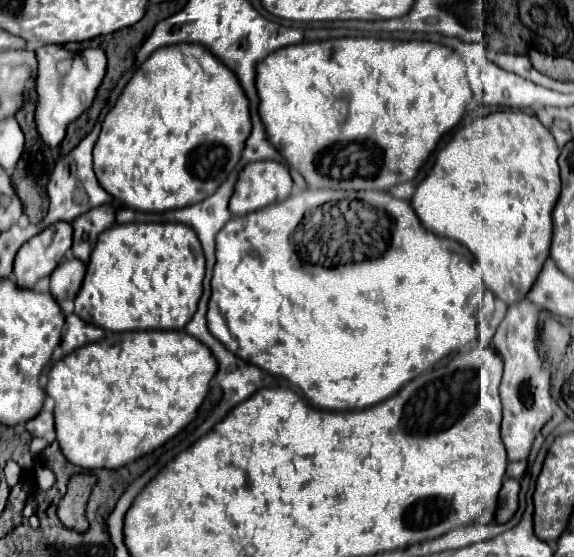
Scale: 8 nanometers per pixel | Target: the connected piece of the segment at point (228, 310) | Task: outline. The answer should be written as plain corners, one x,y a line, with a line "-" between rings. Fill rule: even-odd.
305,190
257,212
233,216
217,234
217,264
211,280
207,326
209,332
235,356
249,360
273,376
287,378
313,406
323,410
363,410
393,396
403,388
405,382
433,368
443,356
477,342
475,314
481,306
485,284
483,278
475,272
473,262
475,256
463,244
435,236
433,232
429,234
409,200
393,198
387,192
331,192
323,196
323,190

